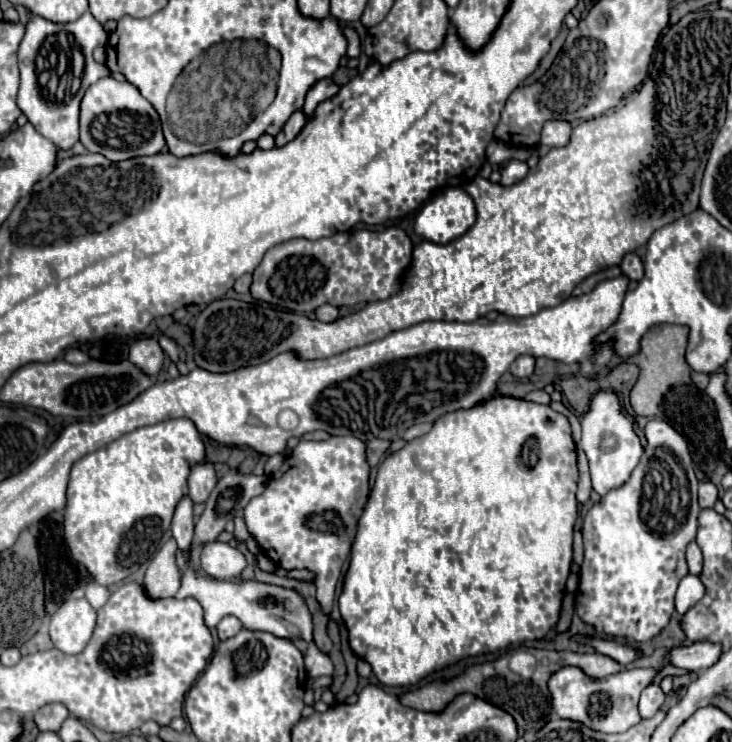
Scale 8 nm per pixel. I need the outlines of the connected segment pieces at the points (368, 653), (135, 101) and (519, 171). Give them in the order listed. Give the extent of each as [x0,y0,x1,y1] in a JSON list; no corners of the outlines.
[[339,396,577,686],[81,74,165,162],[501,160,527,186]]

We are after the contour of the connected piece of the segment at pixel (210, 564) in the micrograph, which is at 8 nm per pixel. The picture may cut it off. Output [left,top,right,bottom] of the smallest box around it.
[201,542,245,580]

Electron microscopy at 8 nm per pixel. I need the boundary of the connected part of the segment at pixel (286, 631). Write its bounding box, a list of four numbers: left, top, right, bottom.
[175,570,313,642]

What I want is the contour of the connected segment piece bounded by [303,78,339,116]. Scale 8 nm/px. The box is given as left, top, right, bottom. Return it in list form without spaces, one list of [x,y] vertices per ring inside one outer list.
[[[323,78],[323,80],[321,80],[321,82],[317,82],[317,84],[309,90],[309,94],[305,96],[303,112],[305,112],[307,116],[311,116],[311,114],[313,114],[313,110],[315,110],[315,106],[317,106],[319,102],[323,102],[323,100],[327,100],[327,98],[335,96],[335,94],[337,94],[337,90],[339,90],[339,86],[337,86],[331,78]]]

